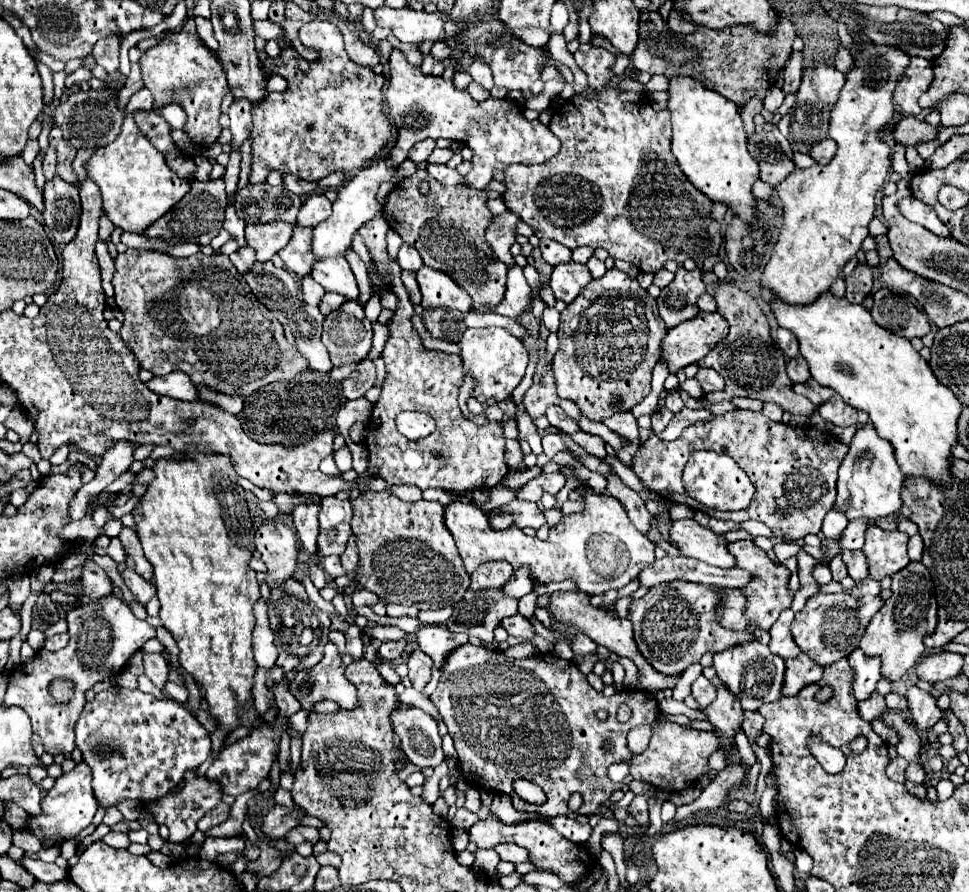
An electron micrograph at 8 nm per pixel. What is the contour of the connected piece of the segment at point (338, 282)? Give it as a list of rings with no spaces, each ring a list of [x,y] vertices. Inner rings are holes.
[[[343,256],[317,260],[313,264],[311,276],[327,292],[339,292],[339,294],[347,296],[349,300],[357,300],[357,296],[359,296],[359,288],[357,288],[355,276],[351,272],[349,262]]]

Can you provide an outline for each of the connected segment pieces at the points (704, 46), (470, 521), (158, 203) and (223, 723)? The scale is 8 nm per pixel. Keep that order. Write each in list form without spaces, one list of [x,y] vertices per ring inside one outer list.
[[[645,10],[639,20],[639,42],[631,56],[637,70],[649,74],[663,74],[667,78],[689,76],[699,80],[705,88],[725,96],[737,106],[745,106],[749,98],[765,98],[769,86],[777,82],[785,60],[791,54],[795,28],[779,14],[779,28],[771,36],[755,36],[751,28],[723,28],[711,30],[697,26],[691,34],[675,34],[669,30],[659,12]]]
[[[585,494],[585,510],[579,514],[563,516],[549,532],[547,540],[531,538],[513,526],[503,532],[495,532],[487,526],[485,514],[475,504],[451,502],[445,506],[445,526],[455,538],[459,554],[467,572],[473,572],[479,564],[491,560],[507,560],[513,568],[529,566],[535,582],[573,580],[577,588],[589,596],[605,594],[607,590],[619,590],[631,582],[643,568],[655,562],[653,542],[649,542],[629,520],[623,506],[607,494]]]
[[[143,87],[136,92],[127,104],[127,116],[123,120],[119,136],[99,148],[87,162],[87,174],[95,180],[103,194],[103,210],[111,222],[125,232],[143,232],[147,224],[153,224],[159,216],[169,212],[189,190],[191,184],[185,178],[179,178],[165,162],[165,156],[139,132],[135,124],[136,110],[151,110],[153,97]]]
[[[187,456],[181,462],[175,462],[173,458],[163,458],[153,466],[155,472],[155,480],[149,484],[149,490],[143,494],[141,502],[137,504],[137,508],[133,510],[135,522],[137,522],[137,534],[139,540],[143,544],[145,556],[147,560],[153,564],[155,570],[155,586],[157,586],[157,596],[161,602],[161,612],[159,618],[163,620],[163,626],[171,632],[171,636],[175,638],[177,646],[179,646],[179,664],[195,678],[195,682],[205,690],[205,700],[209,704],[209,716],[217,722],[219,728],[225,728],[227,734],[233,732],[239,726],[251,726],[251,728],[259,728],[259,712],[253,706],[253,682],[255,682],[255,672],[257,666],[253,662],[253,650],[251,650],[251,642],[253,642],[253,628],[255,628],[255,616],[253,616],[253,604],[259,598],[259,586],[255,580],[255,570],[249,566],[249,560],[255,552],[255,528],[251,524],[249,518],[249,508],[247,508],[247,500],[245,500],[245,490],[237,484],[237,474],[231,468],[231,460],[227,460],[227,456]]]

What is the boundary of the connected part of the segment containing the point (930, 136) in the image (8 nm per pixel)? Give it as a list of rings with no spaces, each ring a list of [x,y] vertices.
[[[907,116],[903,118],[897,126],[895,126],[895,140],[901,142],[903,146],[917,146],[921,142],[929,142],[937,138],[937,128],[915,118],[915,116]]]

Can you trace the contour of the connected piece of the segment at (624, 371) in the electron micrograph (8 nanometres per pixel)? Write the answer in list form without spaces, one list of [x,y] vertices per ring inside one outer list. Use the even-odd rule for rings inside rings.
[[[607,270],[561,312],[559,350],[553,358],[559,396],[573,400],[593,422],[615,414],[615,396],[621,398],[621,412],[631,410],[651,390],[651,370],[659,362],[659,344],[665,334],[655,298],[629,274]]]

